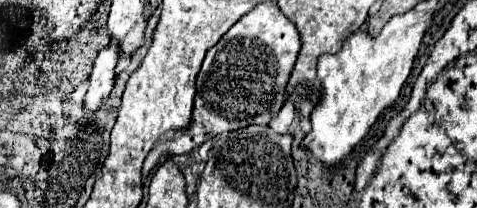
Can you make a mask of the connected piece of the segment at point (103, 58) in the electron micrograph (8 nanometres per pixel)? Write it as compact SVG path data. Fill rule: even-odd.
M108 44L96 56L96 62L90 74L90 88L84 98L84 108L88 112L96 112L104 104L106 96L110 96L114 88L114 68L118 64L118 58L120 58L120 50L114 44Z

